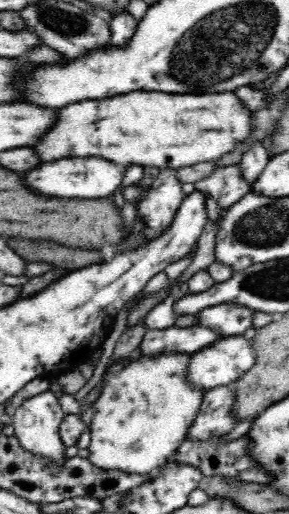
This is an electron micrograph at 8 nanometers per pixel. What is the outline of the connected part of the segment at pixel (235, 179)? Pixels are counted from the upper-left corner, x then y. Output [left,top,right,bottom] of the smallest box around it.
[194,165,251,210]

